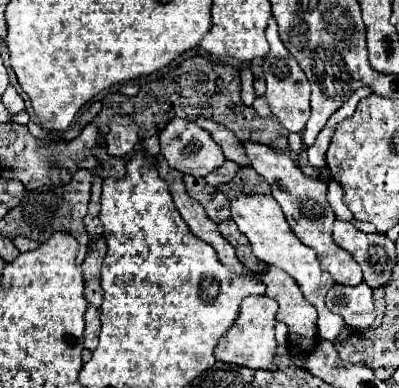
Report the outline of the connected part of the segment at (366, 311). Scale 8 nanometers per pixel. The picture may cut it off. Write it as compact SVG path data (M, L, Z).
M335 283L325 297L325 303L333 313L341 315L345 323L357 331L369 329L375 319L373 293L365 283L355 287Z

